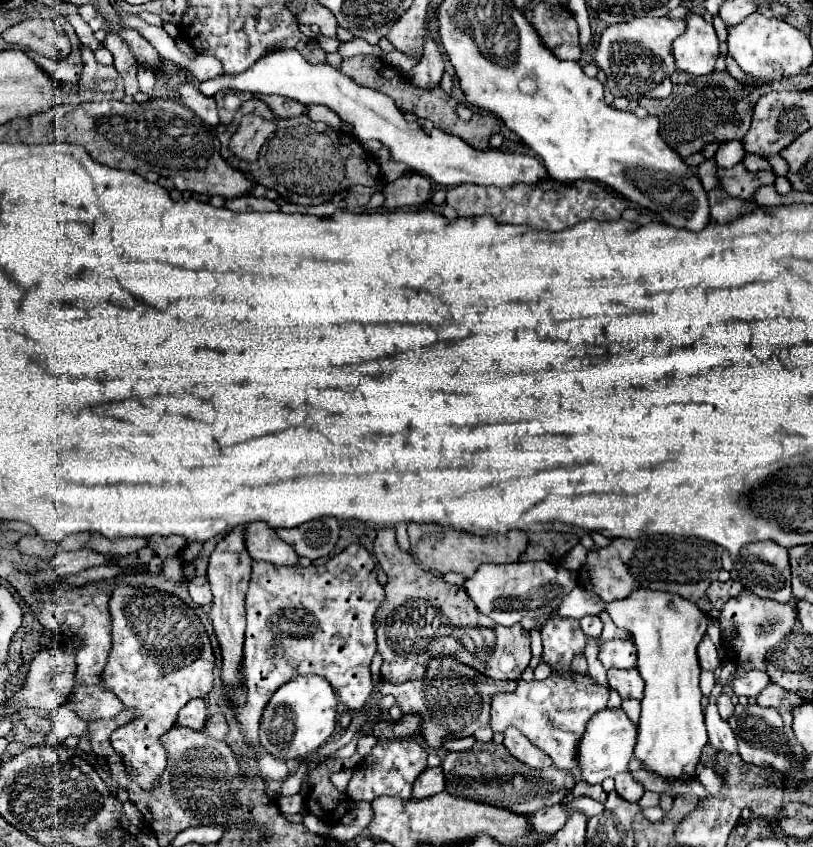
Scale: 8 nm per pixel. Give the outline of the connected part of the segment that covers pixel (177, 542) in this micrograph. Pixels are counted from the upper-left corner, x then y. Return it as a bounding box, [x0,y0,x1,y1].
[149,536,187,558]

